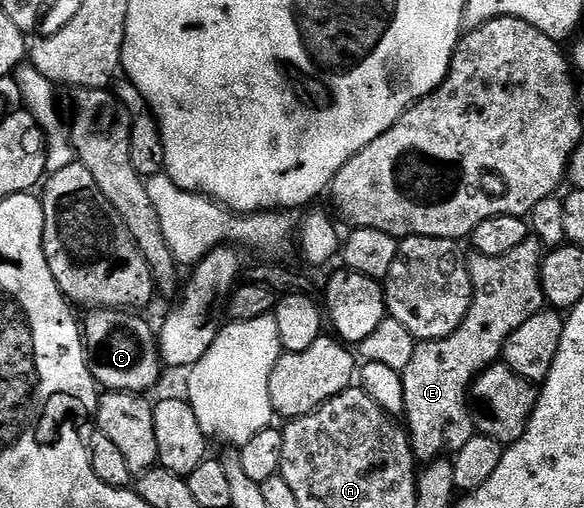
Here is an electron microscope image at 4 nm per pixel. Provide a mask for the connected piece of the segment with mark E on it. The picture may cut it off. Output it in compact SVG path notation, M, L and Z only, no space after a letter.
M528 238L525 242L521 242L521 246L517 246L517 250L509 250L509 254L501 254L500 256L472 255L472 260L469 260L469 271L471 274L473 295L466 318L463 319L457 331L446 336L444 340L424 340L416 343L415 349L413 350L413 358L409 358L409 366L405 366L405 370L401 374L403 378L403 412L405 413L405 417L407 416L408 425L406 424L406 427L409 429L409 439L412 445L419 447L420 444L423 448L439 448L442 444L451 443L452 446L455 446L460 443L461 437L464 435L462 432L466 428L469 428L469 393L475 379L486 368L490 368L492 364L496 363L502 357L503 343L507 341L509 334L513 334L513 330L517 330L517 326L522 326L524 322L529 322L529 318L533 318L533 314L537 314L544 307L543 286L539 282L539 269L542 265L544 255L545 249L543 245L534 238Z

